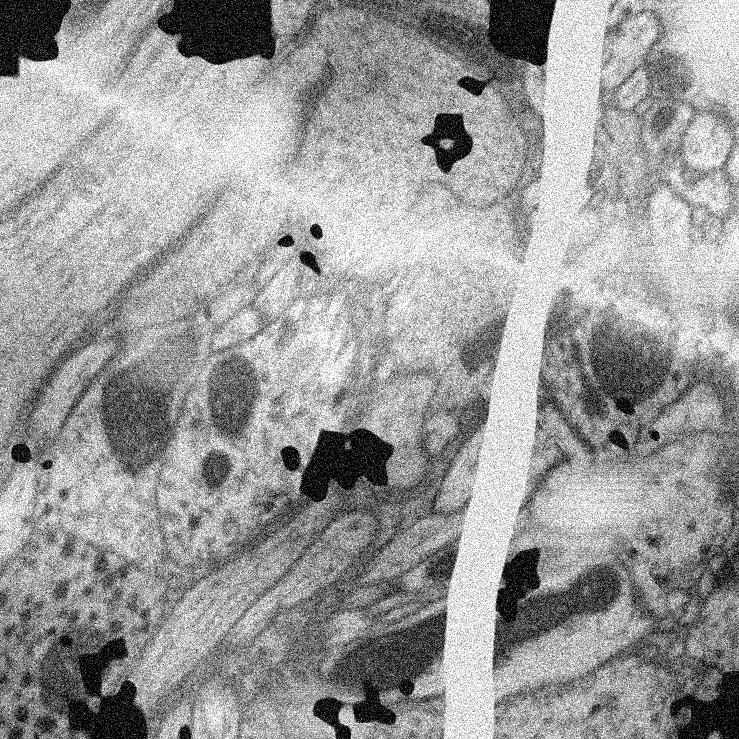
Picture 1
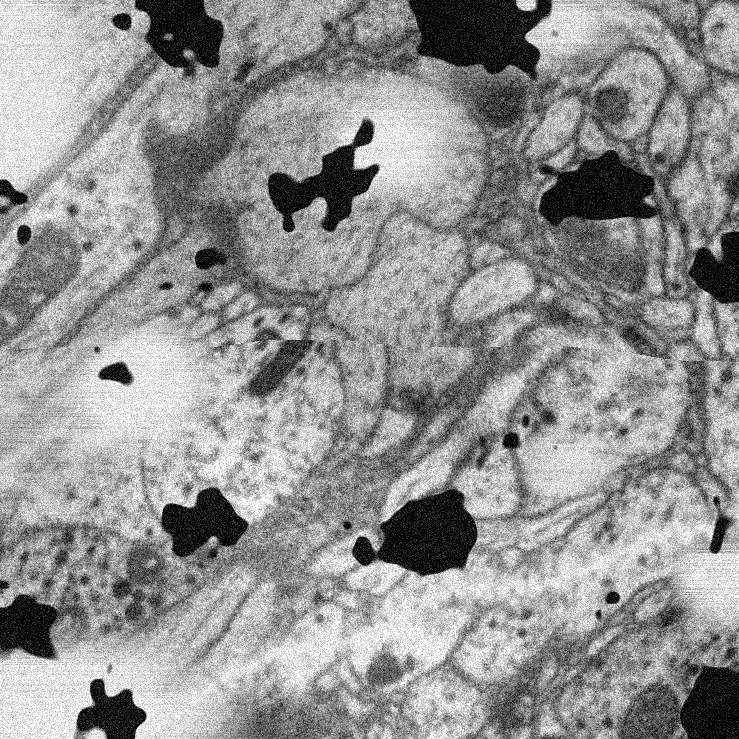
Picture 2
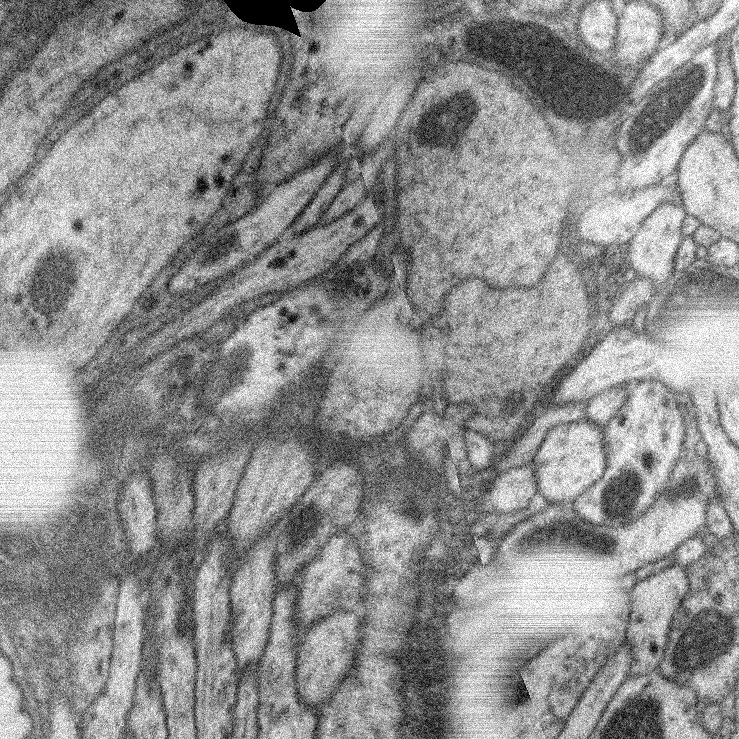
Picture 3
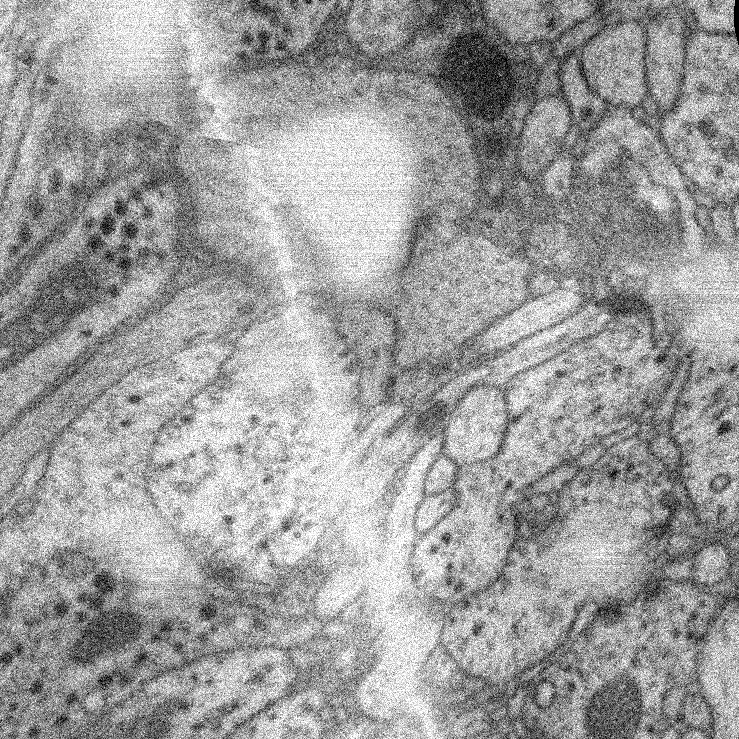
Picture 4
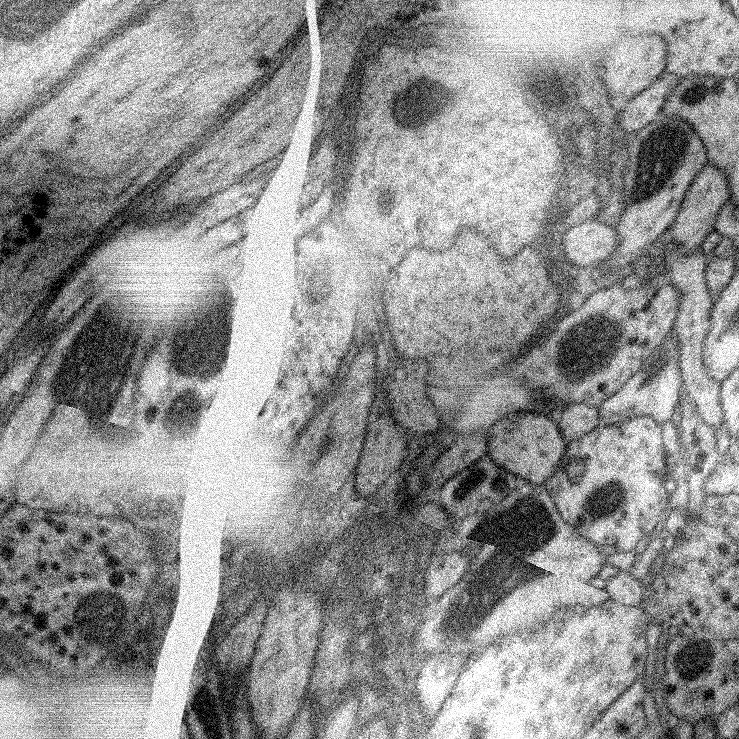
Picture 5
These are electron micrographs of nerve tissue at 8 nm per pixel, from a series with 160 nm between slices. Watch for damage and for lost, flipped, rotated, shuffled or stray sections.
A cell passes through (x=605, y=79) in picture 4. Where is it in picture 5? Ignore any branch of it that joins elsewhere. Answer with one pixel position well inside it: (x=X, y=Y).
(x=733, y=127)

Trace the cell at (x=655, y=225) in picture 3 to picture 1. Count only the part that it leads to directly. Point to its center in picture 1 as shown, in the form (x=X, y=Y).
(x=706, y=145)

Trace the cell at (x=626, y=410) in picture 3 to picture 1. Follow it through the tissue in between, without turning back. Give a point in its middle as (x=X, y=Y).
(x=690, y=509)

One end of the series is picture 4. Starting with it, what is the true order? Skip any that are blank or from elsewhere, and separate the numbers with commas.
4, 2, 1, 5, 3

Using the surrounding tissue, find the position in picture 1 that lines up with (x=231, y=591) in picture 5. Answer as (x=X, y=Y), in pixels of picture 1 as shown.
(x=180, y=619)

